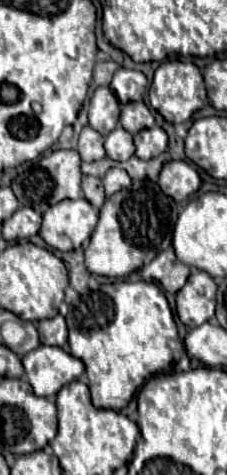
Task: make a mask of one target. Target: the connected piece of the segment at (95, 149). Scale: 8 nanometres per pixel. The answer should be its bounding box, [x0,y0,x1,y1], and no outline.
[79,126,105,162]

